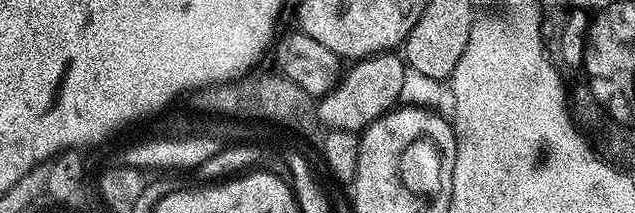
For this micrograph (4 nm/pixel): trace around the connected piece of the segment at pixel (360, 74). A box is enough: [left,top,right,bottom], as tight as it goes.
[318,50,408,134]

